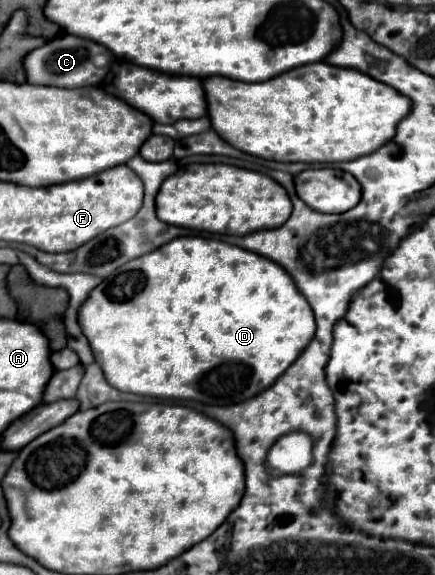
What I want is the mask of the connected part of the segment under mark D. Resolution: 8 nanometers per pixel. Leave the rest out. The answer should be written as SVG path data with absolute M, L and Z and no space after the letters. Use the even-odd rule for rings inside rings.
M176 237L170 243L154 249L148 255L142 255L138 259L132 259L118 267L110 277L106 277L84 301L80 307L80 327L84 327L84 335L88 335L94 359L100 363L106 379L120 391L132 391L138 395L152 395L152 397L172 397L172 399L194 399L204 403L216 403L216 405L230 405L244 399L250 399L258 395L260 391L268 389L284 371L290 367L300 353L308 347L316 333L316 321L314 313L304 299L304 295L294 285L292 277L284 267L270 261L268 257L262 257L254 251L216 241L216 239L204 239L204 237Z

